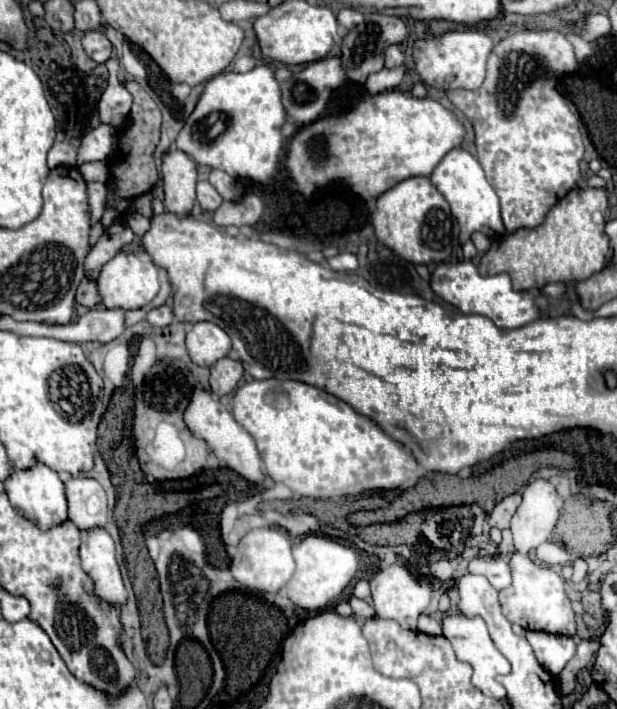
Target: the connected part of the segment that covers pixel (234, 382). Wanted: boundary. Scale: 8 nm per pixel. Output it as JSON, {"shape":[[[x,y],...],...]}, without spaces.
{"shape":[[[220,358],[220,362],[216,362],[216,366],[210,368],[212,394],[216,396],[230,394],[232,390],[236,390],[242,374],[244,374],[242,362],[232,360],[232,358]]]}

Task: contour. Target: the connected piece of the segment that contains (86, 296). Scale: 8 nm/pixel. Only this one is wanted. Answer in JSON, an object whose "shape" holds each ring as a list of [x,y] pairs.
{"shape":[[[86,278],[80,282],[78,286],[78,294],[76,294],[76,302],[86,306],[86,308],[94,308],[96,304],[100,304],[100,296],[98,296],[98,290],[96,290],[96,284],[94,282],[88,282]]]}

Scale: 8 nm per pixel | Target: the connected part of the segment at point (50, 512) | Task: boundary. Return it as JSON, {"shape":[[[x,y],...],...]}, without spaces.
{"shape":[[[36,462],[36,466],[30,466],[26,470],[12,468],[12,474],[4,480],[4,488],[6,488],[6,494],[8,494],[10,502],[14,504],[16,512],[20,516],[36,522],[42,530],[48,530],[52,526],[62,524],[64,520],[68,520],[64,482],[60,480],[60,476],[54,470],[50,470],[42,462]]]}

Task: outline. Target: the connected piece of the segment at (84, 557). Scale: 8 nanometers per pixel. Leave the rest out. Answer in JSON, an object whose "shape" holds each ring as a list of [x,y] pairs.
{"shape":[[[104,528],[82,530],[78,554],[84,572],[96,582],[96,594],[112,606],[120,608],[128,594],[116,562],[112,536]]]}

